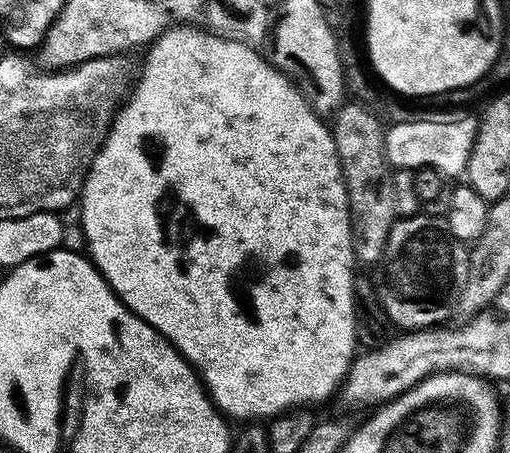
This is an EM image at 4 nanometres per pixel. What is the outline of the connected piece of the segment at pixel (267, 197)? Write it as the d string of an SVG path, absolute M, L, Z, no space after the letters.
M185 22L177 24L174 28L167 28L157 40L153 40L147 45L143 53L144 65L140 68L140 77L135 77L134 87L129 91L126 99L121 103L120 110L116 117L112 119L112 127L108 130L108 137L104 139L104 144L98 150L90 170L86 174L84 184L80 188L78 197L78 209L80 217L78 223L82 231L86 234L87 255L90 257L96 269L104 276L104 281L116 291L116 297L121 300L138 318L142 318L154 329L155 332L165 336L200 374L200 379L204 381L204 387L208 390L216 407L224 413L229 421L235 422L264 422L274 416L280 416L289 410L300 410L305 406L316 406L323 400L328 400L337 395L340 385L344 382L344 375L348 372L348 367L352 364L358 352L358 341L356 338L356 317L358 309L356 297L354 295L354 283L352 284L352 264L354 265L354 253L352 251L352 212L348 208L348 191L344 185L344 171L340 168L340 155L334 146L332 129L327 123L322 121L321 113L316 112L308 105L308 99L296 89L295 84L284 76L272 65L272 61L267 55L260 56L255 47L251 44L244 44L241 40L231 40L225 36L217 36L215 32L207 27L191 28L191 23Z

